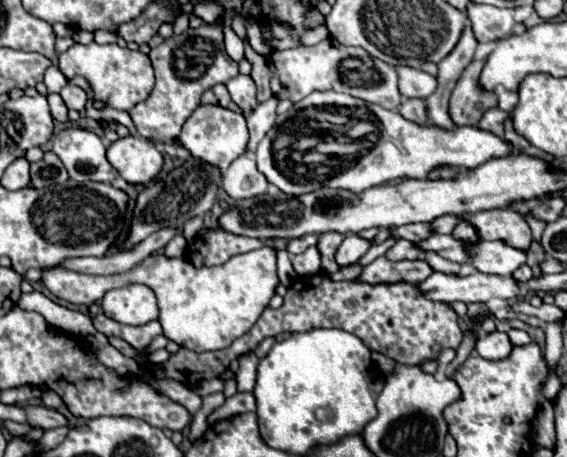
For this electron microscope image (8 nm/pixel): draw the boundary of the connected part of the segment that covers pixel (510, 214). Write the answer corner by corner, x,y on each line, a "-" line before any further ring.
511,208
475,212
469,214
467,220
471,220
475,228
479,228
479,236
483,236
483,240
509,240
509,242
519,240
519,250
527,250
529,242
532,241
531,228
525,216

